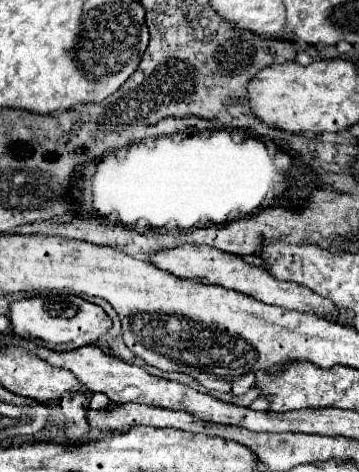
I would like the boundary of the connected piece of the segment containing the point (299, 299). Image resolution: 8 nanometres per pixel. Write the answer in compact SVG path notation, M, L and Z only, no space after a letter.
M179 244L175 248L163 248L163 250L157 250L151 258L149 258L149 264L155 264L157 268L161 270L167 270L175 276L181 276L181 278L191 278L191 280L197 280L197 282L205 282L205 284L219 284L219 286L225 286L229 290L235 290L235 292L243 292L259 302L265 302L265 304L273 304L273 306L281 306L281 308L287 308L287 310L299 310L299 312L315 312L319 316L331 316L335 312L333 304L329 300L323 300L321 296L315 296L313 292L309 292L307 288L303 286L297 286L297 284L291 284L291 282L281 282L281 280L275 280L273 276L269 276L261 266L253 266L253 264L247 264L245 260L241 260L239 256L235 254L227 254L227 252L221 252L217 248L211 248L211 246L197 246L197 244Z

